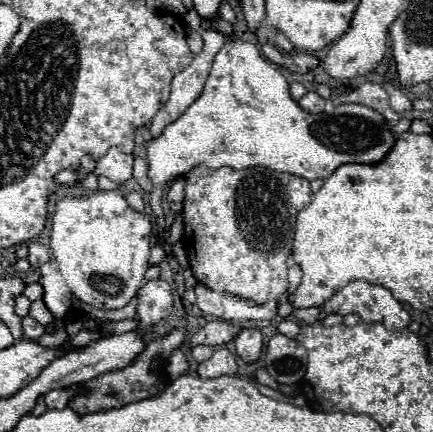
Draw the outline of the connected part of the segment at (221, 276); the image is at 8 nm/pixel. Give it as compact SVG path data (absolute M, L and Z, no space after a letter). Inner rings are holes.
M196 165L196 169L190 169L184 175L184 191L182 245L186 249L194 277L212 291L230 293L258 305L284 295L288 291L286 271L296 229L296 213L310 203L310 183L302 177L278 173L266 167L236 171L230 167L208 169L206 165Z

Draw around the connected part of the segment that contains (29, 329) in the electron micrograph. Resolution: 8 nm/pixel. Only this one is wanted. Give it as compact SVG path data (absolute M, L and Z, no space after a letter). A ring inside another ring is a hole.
M24 317L24 335L28 339L40 339L42 333L44 333L44 327L38 321L34 321L32 317Z

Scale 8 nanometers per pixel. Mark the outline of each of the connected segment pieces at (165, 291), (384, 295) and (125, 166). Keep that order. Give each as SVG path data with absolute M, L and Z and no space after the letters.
M154 279L148 281L140 291L140 305L136 311L136 319L140 319L140 327L138 331L142 331L148 325L158 323L160 319L168 317L172 311L172 293L170 293L170 285L162 279Z
M352 281L340 289L320 307L318 319L324 321L330 313L356 313L364 323L382 323L386 329L404 329L410 323L410 315L392 297L392 293L386 287L372 285L368 281Z
M112 147L96 165L96 175L106 175L116 183L124 183L132 177L134 157L122 153L118 147Z

